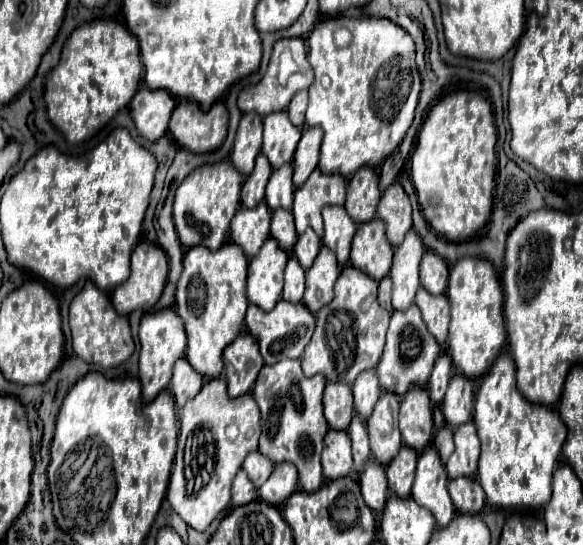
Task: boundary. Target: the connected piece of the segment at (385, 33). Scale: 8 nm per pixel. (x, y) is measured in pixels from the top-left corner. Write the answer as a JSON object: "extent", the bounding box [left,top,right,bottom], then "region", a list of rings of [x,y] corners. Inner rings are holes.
{"extent":[306,17,420,177],"region":[[[338,17],[328,19],[316,25],[308,37],[308,59],[314,69],[314,83],[310,87],[310,105],[306,111],[306,125],[320,127],[324,131],[322,149],[320,149],[320,171],[322,173],[340,173],[352,177],[360,167],[378,167],[384,157],[390,157],[392,151],[404,139],[404,133],[410,129],[420,99],[420,73],[416,69],[416,51],[412,37],[388,19],[372,17]],[[346,27],[352,33],[352,41],[346,49],[336,47],[334,31]]]}

